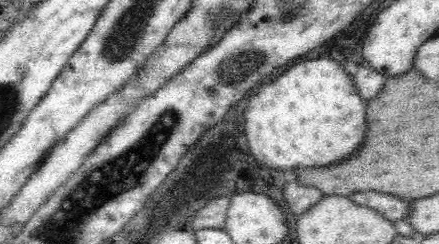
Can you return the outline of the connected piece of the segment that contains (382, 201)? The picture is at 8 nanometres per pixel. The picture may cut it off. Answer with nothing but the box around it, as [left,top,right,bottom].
[349,192,411,222]

